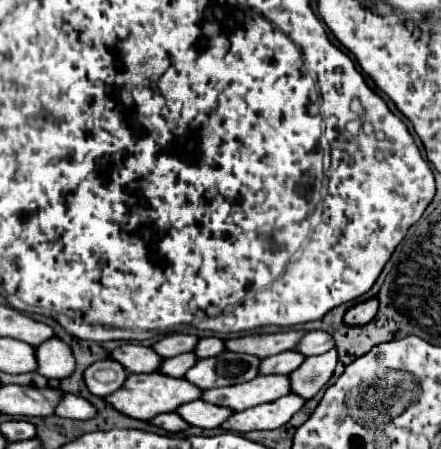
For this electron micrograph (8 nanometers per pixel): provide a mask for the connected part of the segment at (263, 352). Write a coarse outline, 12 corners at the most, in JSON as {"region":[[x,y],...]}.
{"region":[[306,331],[252,333],[226,349],[270,355],[294,349]]}

